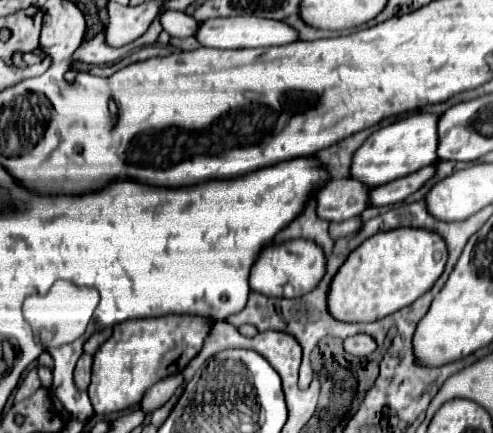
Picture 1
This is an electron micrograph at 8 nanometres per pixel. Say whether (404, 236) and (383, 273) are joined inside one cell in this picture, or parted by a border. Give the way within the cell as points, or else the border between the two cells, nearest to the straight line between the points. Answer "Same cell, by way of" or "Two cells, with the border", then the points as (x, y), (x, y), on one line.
Same cell, by way of (401, 260)

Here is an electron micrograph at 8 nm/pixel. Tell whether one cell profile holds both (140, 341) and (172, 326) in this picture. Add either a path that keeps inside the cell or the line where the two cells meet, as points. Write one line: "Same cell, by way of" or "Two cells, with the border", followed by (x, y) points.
Same cell, by way of (141, 344)

